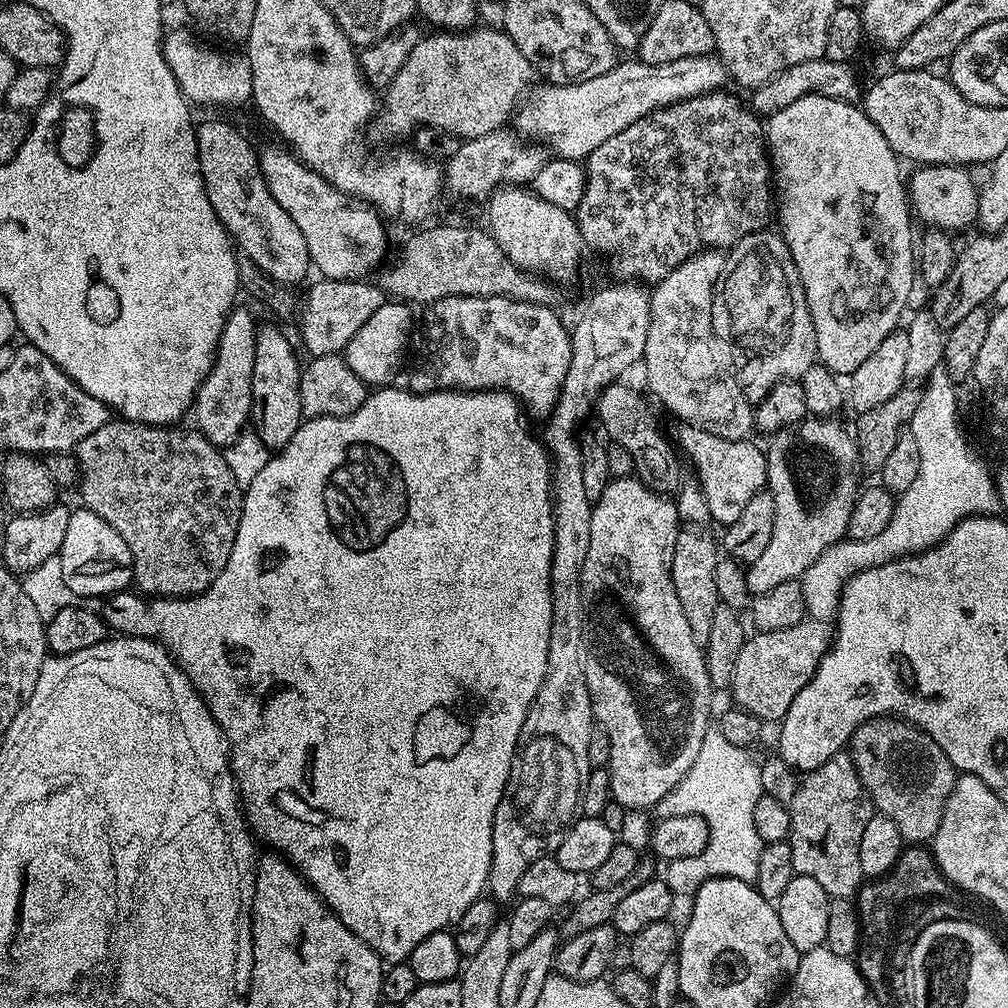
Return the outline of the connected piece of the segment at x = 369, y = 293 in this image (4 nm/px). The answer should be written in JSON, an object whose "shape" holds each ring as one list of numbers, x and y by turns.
{"shape":[[317,279,317,284,303,297,302,307,298,312,300,320,300,340,308,351,309,357,331,356,343,353,345,346,366,326,366,321,386,303,386,293,379,283,367,284,367,279,325,280]]}

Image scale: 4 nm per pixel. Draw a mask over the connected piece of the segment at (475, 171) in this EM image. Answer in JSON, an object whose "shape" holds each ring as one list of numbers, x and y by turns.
{"shape":[[501,130,463,141,458,146,458,154,446,161,443,174,449,189,452,187,460,196,484,202,497,186,527,185,549,158,549,153,539,143,529,142,515,131]]}

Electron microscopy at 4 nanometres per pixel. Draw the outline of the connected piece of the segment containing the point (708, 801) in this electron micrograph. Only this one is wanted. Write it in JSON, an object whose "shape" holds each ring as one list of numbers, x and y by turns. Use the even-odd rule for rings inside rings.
{"shape":[[709,727,706,738,702,738,702,750,694,758,694,766,682,778,682,782,666,798,656,803,657,817,678,815,700,815,711,828,709,842,698,856,671,861,672,868,666,879,672,886,673,897,691,898,696,889,713,876,729,876,749,882,758,874,758,854,762,842,758,830,754,830,754,806,758,798,765,795,760,781,760,764,747,748,734,746,734,742,720,733,719,727],[692,861,692,872,688,872,688,862]]}

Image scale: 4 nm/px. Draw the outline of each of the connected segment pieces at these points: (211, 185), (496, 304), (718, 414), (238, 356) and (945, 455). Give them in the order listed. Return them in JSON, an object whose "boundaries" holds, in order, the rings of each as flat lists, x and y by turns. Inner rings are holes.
{"boundaries":[[[208,120,204,125,201,123,196,130,196,141,206,198,210,198,210,206,214,206,235,247,260,267,275,285,295,286,299,280,306,279,312,268,310,250,306,250,306,238,302,238,302,230,298,230,294,218,290,218,290,214,286,214,286,210,282,210,282,206,274,202,274,194,270,194,262,178,257,149,252,149,251,142,234,125,227,124,224,120]],[[447,296,441,300,435,300,433,304,423,309,424,317,419,317,414,328,414,352,416,357,412,360,412,369,408,372,406,387,409,392,423,394,426,392,443,392,445,390,459,390,462,392,487,392,489,390,503,390,510,393,520,401,526,409,529,417,547,417,552,409,556,407,556,400,560,397,560,388,568,373,568,367,572,361,572,338,569,329,564,328,560,316,555,307,546,304,535,304,534,302,522,302,505,296]],[[720,250,698,252,682,262,682,266,670,270,670,274,666,274,666,278,651,289,650,330,646,334,642,369,648,375,647,391,652,391,677,416,677,421,693,424,710,434,718,434,718,438,747,440,754,432,754,408,744,396,739,379,728,373,728,364,720,357,721,337,712,314,712,296,716,293,724,258,725,253]],[[233,307,232,313,226,318,226,326,222,326,216,347,216,361,196,391,194,401,195,427,221,450,227,450,240,437,252,415,252,379,258,323,246,309,240,307]],[[943,366,928,375,910,425,910,431,918,442,922,463,910,490,899,493,886,530,875,538,838,541,800,577,798,583,804,595,804,610,811,619,831,621,835,617,844,585,856,573,933,548,960,520,967,516,986,516,1000,508,989,469,987,472,980,465,979,458,968,449,960,433,960,424,956,421,956,388,957,381,949,378]]]}

